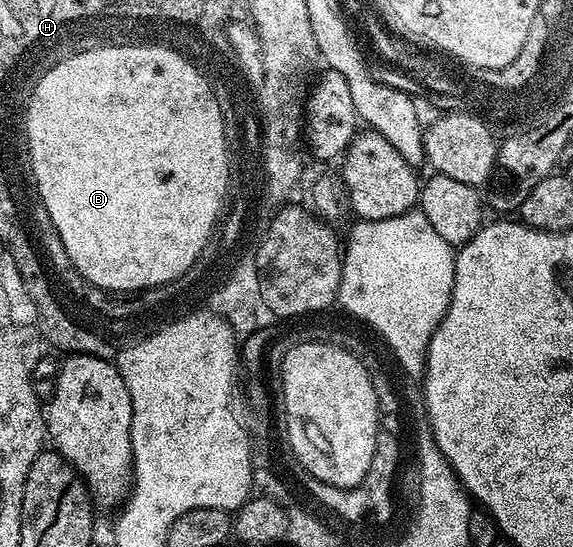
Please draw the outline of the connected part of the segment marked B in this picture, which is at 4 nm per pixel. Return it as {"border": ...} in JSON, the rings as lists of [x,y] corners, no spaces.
{"border":[[[107,44],[95,46],[94,54],[87,53],[71,59],[71,62],[59,66],[58,70],[51,71],[42,86],[35,86],[31,98],[26,102],[26,124],[31,167],[40,200],[52,217],[53,227],[60,233],[69,260],[82,278],[92,287],[103,291],[131,292],[134,286],[151,285],[172,278],[174,273],[186,269],[210,230],[226,177],[219,112],[215,102],[212,102],[211,94],[208,94],[207,86],[191,70],[190,65],[166,50],[111,48]]]}

